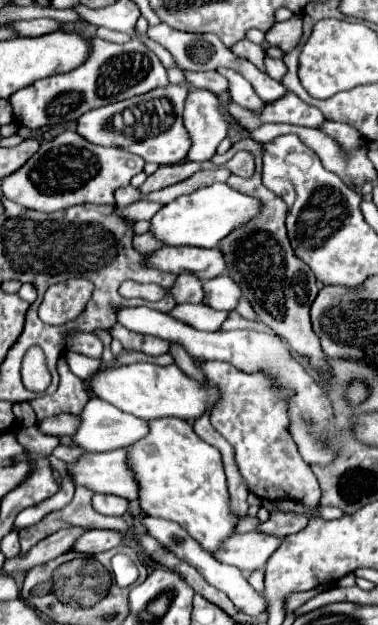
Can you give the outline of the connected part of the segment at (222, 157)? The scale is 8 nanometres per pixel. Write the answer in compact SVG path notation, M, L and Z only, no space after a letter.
M248 136L238 141L237 144L232 145L224 154L216 153L210 161L215 165L225 164L236 152L242 150L254 152L254 156L256 156L256 172L254 172L254 176L250 180L238 178L238 176L230 176L226 184L230 188L246 194L246 196L252 196L252 198L260 200L262 208L260 208L258 216L254 216L246 224L238 226L236 230L232 230L220 242L218 248L220 248L222 256L224 256L224 262L226 262L226 276L230 276L236 284L240 284L242 296L252 304L258 320L262 320L278 336L282 336L284 340L288 340L288 344L292 346L292 350L308 356L310 362L316 368L326 370L324 352L320 348L318 336L312 332L310 314L308 314L310 304L314 302L314 298L318 294L316 278L308 270L308 266L304 266L304 262L300 262L292 254L292 246L288 242L286 226L284 226L284 218L286 218L286 212L288 212L286 204L282 202L282 198L278 198L274 192L270 192L262 184L264 146L258 144L256 140L252 140Z

